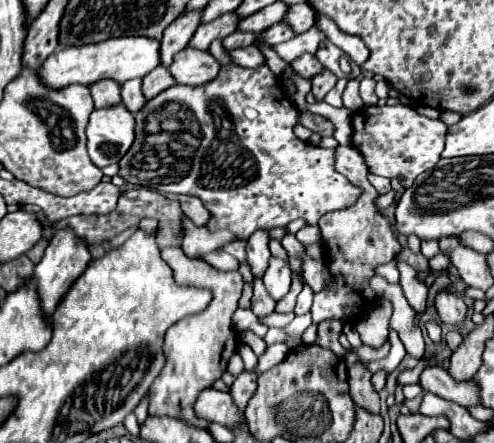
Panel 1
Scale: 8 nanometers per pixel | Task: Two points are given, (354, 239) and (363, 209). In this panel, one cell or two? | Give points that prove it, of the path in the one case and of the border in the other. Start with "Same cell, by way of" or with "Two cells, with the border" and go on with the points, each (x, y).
Same cell, by way of (358, 239)

